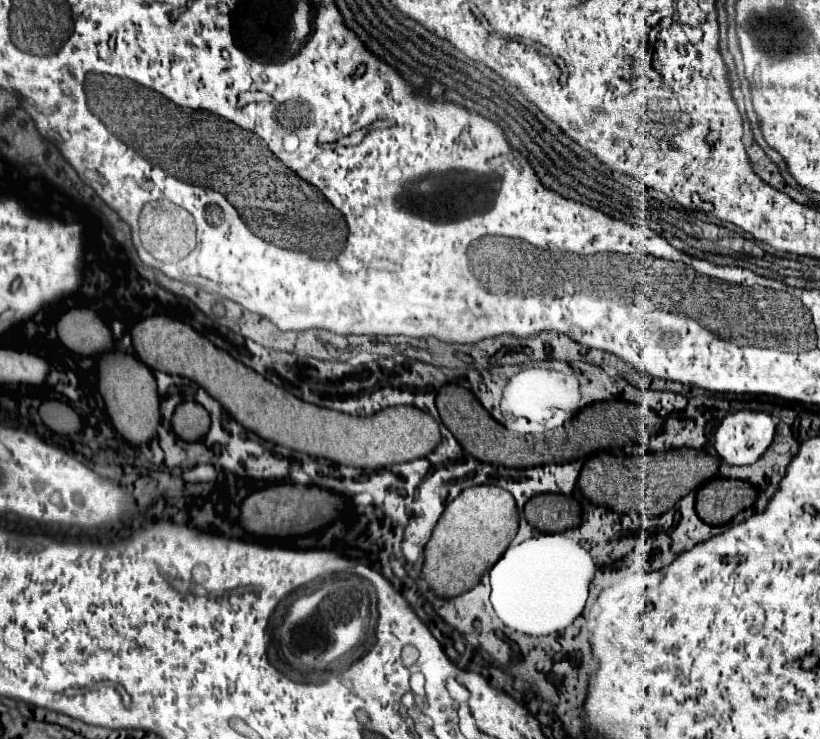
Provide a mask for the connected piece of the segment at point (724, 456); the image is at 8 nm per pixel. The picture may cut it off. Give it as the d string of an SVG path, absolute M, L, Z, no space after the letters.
M739 410L721 420L721 424L713 432L713 448L717 450L717 456L725 464L745 466L757 462L763 452L769 448L775 434L775 420L767 412L753 412L753 410Z

